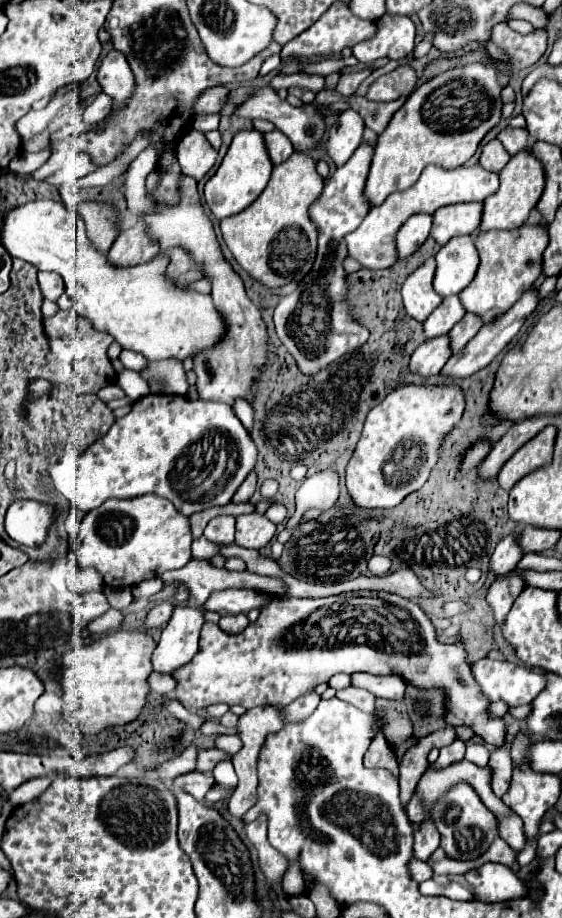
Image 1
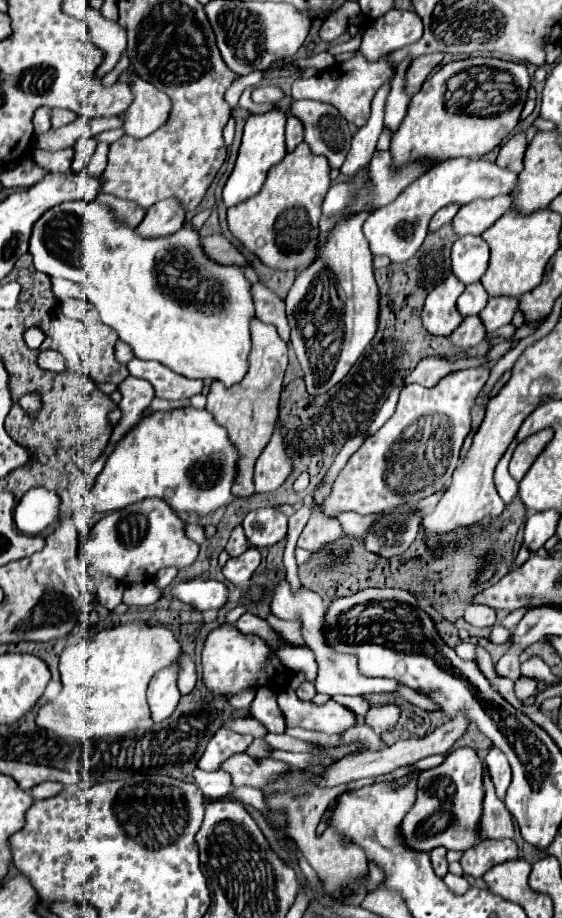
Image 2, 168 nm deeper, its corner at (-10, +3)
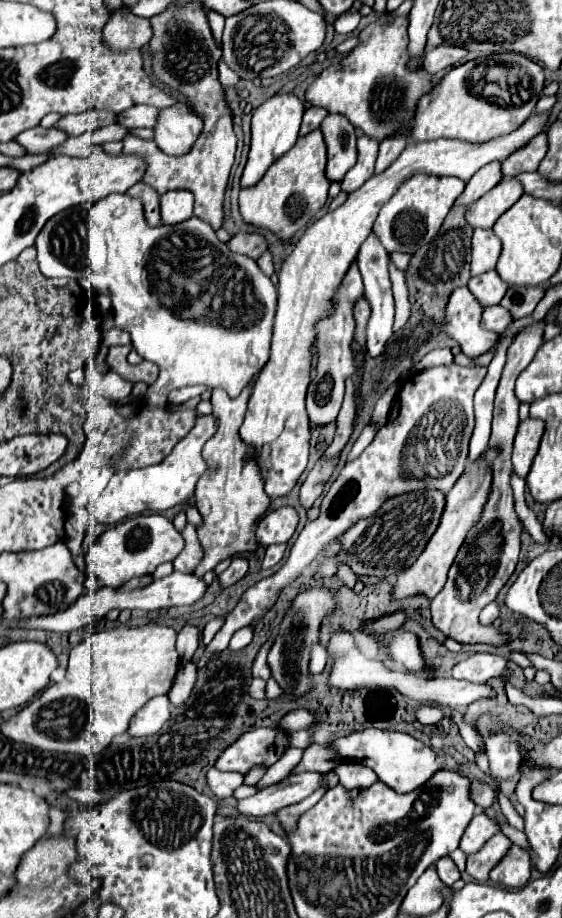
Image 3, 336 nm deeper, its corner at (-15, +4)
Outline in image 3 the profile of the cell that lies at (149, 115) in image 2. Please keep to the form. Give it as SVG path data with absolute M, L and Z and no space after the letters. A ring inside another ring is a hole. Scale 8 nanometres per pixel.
M178 101L166 109L160 109L158 121L152 127L154 143L168 155L182 155L188 151L200 133L200 117L192 113L186 103Z

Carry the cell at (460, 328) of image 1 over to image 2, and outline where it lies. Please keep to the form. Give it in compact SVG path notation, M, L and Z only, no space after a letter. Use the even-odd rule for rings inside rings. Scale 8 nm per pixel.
M495 296L495 298L489 298L489 304L481 310L481 320L487 328L487 332L491 330L497 330L505 324L509 324L513 320L513 314L517 312L519 308L519 298L511 300L511 296Z

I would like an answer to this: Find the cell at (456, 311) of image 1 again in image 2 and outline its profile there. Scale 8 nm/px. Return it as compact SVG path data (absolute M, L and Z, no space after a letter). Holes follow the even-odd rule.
M475 282L475 284L469 284L465 288L465 292L459 296L457 300L457 310L461 312L461 316L473 316L473 314L479 314L485 306L487 306L487 290L483 288L481 282Z

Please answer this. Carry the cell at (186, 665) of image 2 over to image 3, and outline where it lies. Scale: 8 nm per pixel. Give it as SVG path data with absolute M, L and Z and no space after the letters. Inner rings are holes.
M184 661L184 663L180 665L180 671L176 673L174 685L172 685L170 691L168 691L168 697L172 699L174 705L182 705L182 703L190 697L190 693L192 693L192 689L194 689L194 683L196 683L196 675L198 675L196 663Z

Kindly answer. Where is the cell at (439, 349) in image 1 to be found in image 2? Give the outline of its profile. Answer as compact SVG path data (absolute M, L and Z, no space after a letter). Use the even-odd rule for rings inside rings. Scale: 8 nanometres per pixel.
M467 316L463 320L463 324L449 336L449 342L459 348L469 348L469 346L477 346L479 342L483 342L485 334L487 332L485 332L479 316Z

